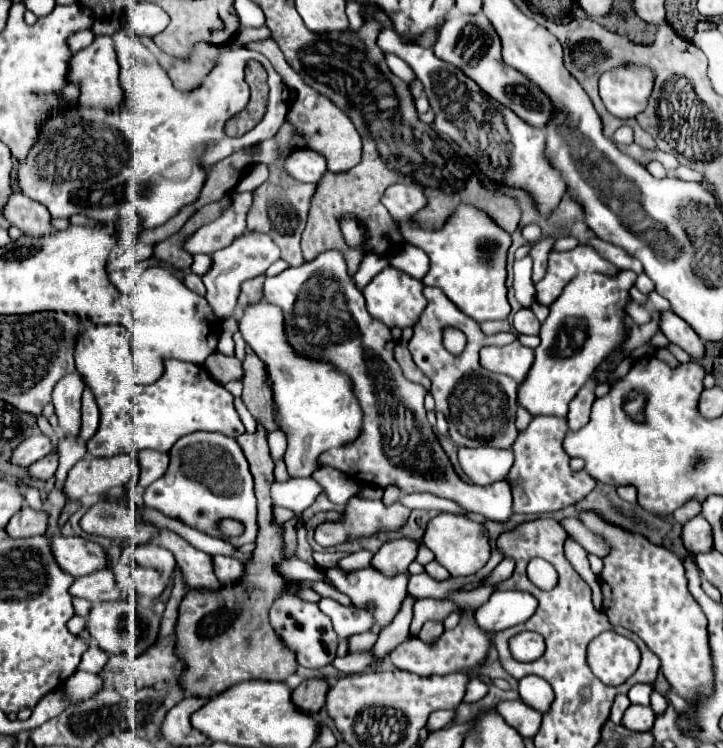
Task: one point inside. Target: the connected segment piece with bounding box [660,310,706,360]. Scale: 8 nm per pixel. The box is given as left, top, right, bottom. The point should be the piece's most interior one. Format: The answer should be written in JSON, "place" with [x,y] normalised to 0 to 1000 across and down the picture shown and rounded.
{"place":[931,437]}

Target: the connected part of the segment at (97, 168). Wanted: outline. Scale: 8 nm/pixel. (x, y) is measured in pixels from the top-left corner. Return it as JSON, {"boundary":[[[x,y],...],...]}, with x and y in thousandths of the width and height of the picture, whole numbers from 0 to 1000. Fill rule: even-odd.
{"boundary":[[[169,29],[166,40],[155,48],[155,53],[166,83],[166,115],[172,120],[169,142],[163,147],[147,147],[147,144],[116,142],[108,136],[75,147],[55,166],[55,176],[36,211],[25,214],[22,246],[33,262],[61,273],[69,281],[72,291],[97,291],[102,286],[116,286],[122,291],[158,299],[163,305],[174,294],[191,289],[196,307],[205,307],[221,302],[224,297],[232,297],[249,278],[260,275],[268,265],[277,262],[290,222],[302,219],[304,214],[324,206],[326,201],[340,201],[346,195],[362,193],[365,187],[373,187],[396,155],[398,120],[368,75],[362,75],[360,70],[349,70],[343,64],[324,64],[321,56],[299,61],[302,78],[296,91],[282,102],[279,112],[274,112],[263,123],[254,123],[241,118],[230,94],[219,86],[213,72],[194,56],[194,51],[174,29]],[[346,78],[357,80],[371,96],[373,123],[371,123],[368,152],[337,182],[315,184],[307,176],[310,163],[340,142],[337,88]]]}

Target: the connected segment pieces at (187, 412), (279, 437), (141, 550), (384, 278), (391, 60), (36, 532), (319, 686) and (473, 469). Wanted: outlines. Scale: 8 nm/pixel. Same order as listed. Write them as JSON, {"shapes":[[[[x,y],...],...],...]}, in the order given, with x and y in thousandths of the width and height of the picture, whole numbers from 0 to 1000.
{"shapes":[[[[136,433],[119,439],[108,449],[102,476],[105,495],[116,505],[116,513],[124,516],[138,545],[138,572],[119,591],[124,610],[185,607],[199,599],[232,604],[246,586],[271,575],[304,578],[318,586],[340,578],[324,545],[324,529],[307,513],[296,511],[282,489],[235,479],[227,481],[227,500],[213,513],[185,513],[180,444],[172,436]]],[[[386,574],[376,576],[378,579],[371,579],[369,590],[373,599],[373,607],[379,616],[391,612],[394,603],[397,600],[397,587],[396,582]]],[[[191,727],[183,733],[183,741],[185,741],[185,749],[191,757],[213,759],[227,770],[238,770],[241,759],[243,759],[238,738],[232,738],[230,733],[219,733],[213,727]]],[[[534,356],[528,364],[523,364],[517,369],[517,374],[512,374],[506,382],[503,382],[503,398],[506,398],[506,412],[509,417],[531,430],[537,439],[564,439],[564,436],[573,436],[581,425],[581,420],[586,417],[589,412],[589,398],[586,398],[586,377],[584,374],[575,374],[570,369],[564,369],[562,364],[545,358],[545,356]]],[[[534,70],[531,72],[531,80],[534,80],[534,86],[537,86],[537,91],[550,102],[550,104],[556,104],[559,110],[567,110],[567,107],[573,107],[573,96],[570,96],[570,91],[556,80],[556,78],[550,78],[548,72],[539,72],[539,70]]],[[[33,676],[28,684],[22,684],[14,698],[8,701],[8,711],[17,719],[41,719],[41,717],[55,717],[64,711],[66,703],[66,687],[64,684],[50,684],[39,676]]],[[[420,909],[415,917],[404,922],[404,939],[412,949],[423,955],[437,955],[448,944],[448,933],[454,925],[454,912],[451,909]]],[[[633,599],[633,618],[656,647],[672,650],[700,636],[711,620],[711,607],[705,599]]]]}

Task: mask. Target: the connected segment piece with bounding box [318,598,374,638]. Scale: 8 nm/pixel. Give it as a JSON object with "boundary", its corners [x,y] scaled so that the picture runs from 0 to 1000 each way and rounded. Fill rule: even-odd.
{"boundary":[[[443,799],[440,810],[451,824],[456,824],[462,842],[470,853],[509,845],[512,837],[517,834],[517,826],[512,824],[512,818],[501,818],[498,813],[490,813],[490,810],[473,810],[459,799]]]}

